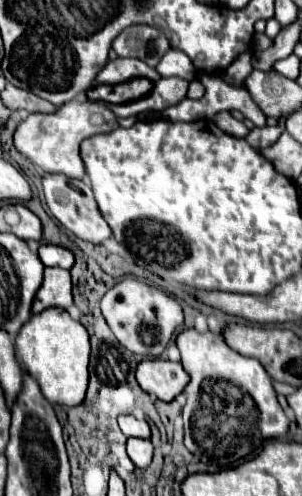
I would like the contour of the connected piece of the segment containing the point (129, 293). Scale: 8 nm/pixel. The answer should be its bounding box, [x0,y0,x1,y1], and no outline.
[101,278,183,356]

